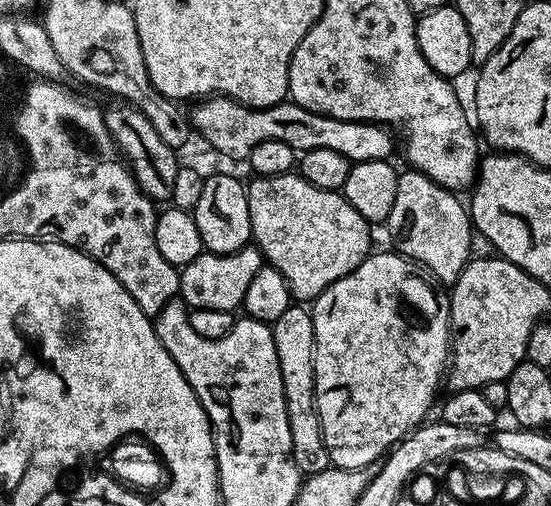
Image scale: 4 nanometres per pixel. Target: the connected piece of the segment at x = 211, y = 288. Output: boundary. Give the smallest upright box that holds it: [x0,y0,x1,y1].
[179,243,265,313]

